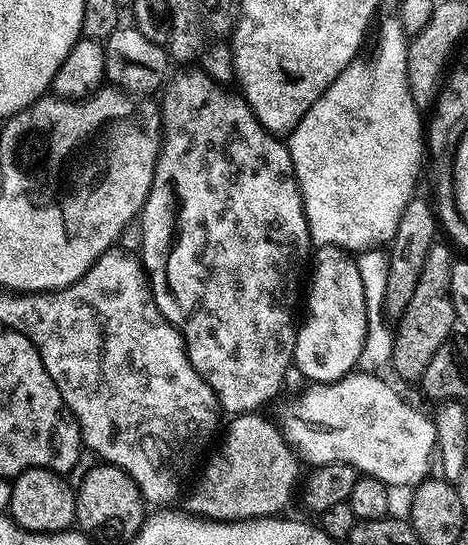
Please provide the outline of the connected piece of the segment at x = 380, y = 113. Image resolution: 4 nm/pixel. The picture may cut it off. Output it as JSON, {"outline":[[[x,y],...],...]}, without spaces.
{"outline":[[[396,16],[384,19],[378,34],[382,40],[378,46],[378,55],[370,63],[355,60],[348,68],[344,68],[344,72],[340,72],[340,76],[332,80],[324,96],[320,96],[320,100],[316,100],[316,104],[312,104],[308,112],[304,112],[300,124],[296,124],[296,128],[288,135],[290,159],[294,165],[294,179],[297,180],[298,191],[302,194],[302,207],[310,229],[310,240],[315,247],[338,246],[347,252],[363,252],[385,247],[396,236],[396,224],[400,224],[400,216],[404,208],[415,197],[414,185],[418,182],[418,173],[421,170],[423,173],[424,170],[424,118],[418,105],[412,100],[412,92],[408,92],[408,68],[406,67],[408,35]]]}

